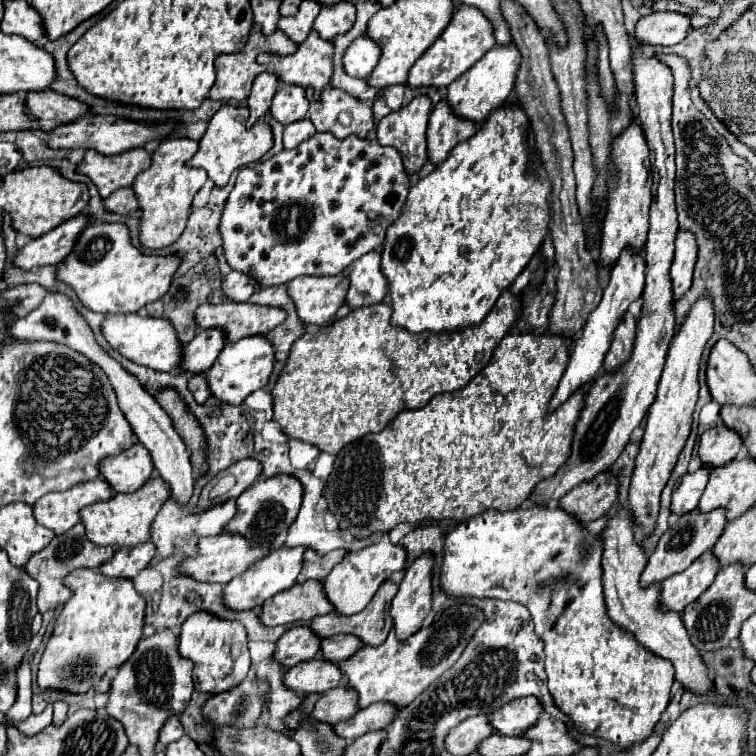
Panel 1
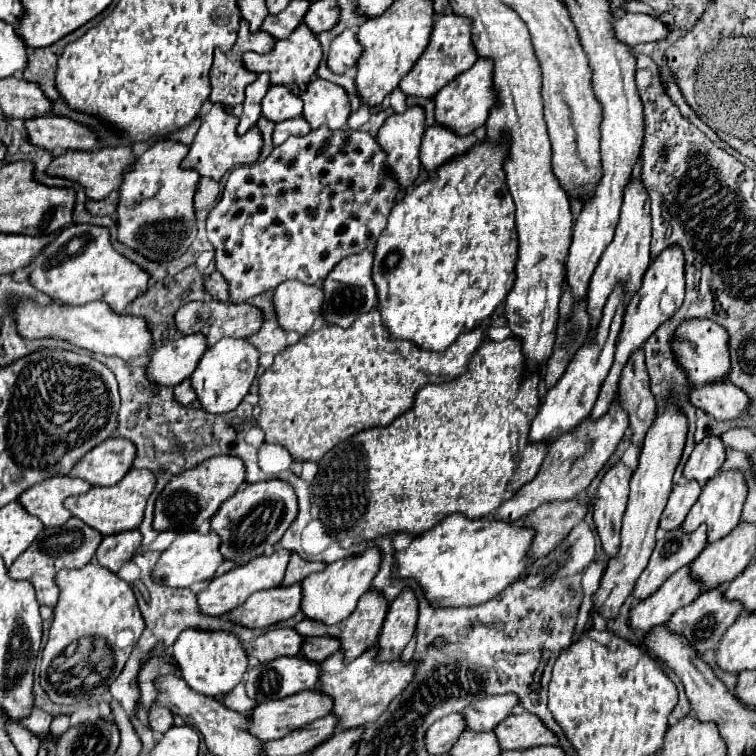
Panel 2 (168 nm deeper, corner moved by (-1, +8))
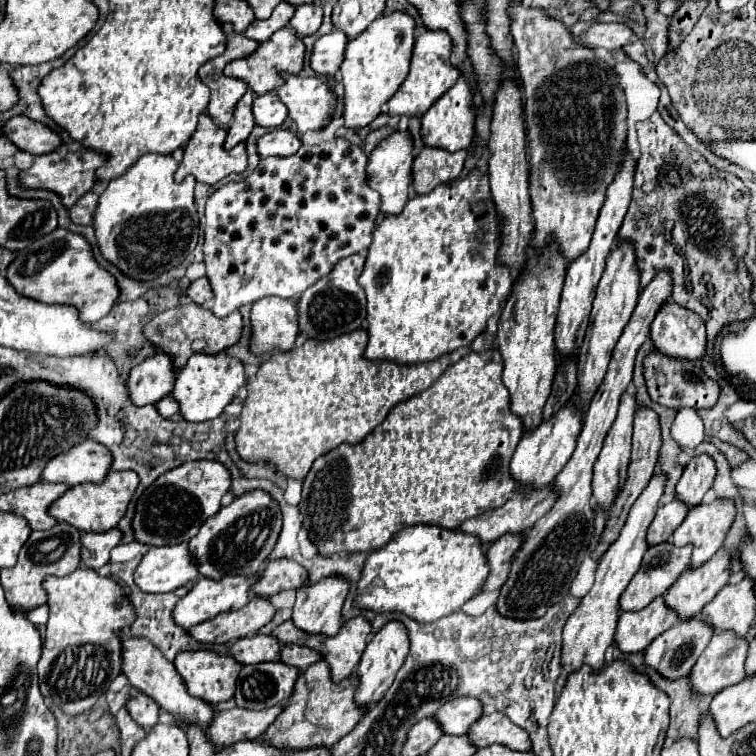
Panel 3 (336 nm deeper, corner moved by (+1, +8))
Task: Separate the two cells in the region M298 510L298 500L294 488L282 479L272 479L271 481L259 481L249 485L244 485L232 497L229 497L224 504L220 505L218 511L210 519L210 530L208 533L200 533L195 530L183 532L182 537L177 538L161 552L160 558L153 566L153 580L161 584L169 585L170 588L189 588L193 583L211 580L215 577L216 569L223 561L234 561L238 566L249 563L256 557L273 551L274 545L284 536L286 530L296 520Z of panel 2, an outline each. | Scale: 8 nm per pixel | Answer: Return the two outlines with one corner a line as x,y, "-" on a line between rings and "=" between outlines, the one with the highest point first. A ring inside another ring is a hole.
272,479
271,481
259,481
249,485
244,485
232,497
229,497
224,504
220,505
218,511
210,519
210,530
220,537
220,552
224,560
234,561
238,566
249,563
256,557
273,551
274,545
284,536
286,530
296,520
298,510
298,500
294,488
282,479
=
195,530
183,532
182,537
177,538
161,552
160,558
153,566
153,580
170,588
189,588
193,583
211,580
215,577
216,569
223,563
224,557
220,552
221,539
216,532
200,533

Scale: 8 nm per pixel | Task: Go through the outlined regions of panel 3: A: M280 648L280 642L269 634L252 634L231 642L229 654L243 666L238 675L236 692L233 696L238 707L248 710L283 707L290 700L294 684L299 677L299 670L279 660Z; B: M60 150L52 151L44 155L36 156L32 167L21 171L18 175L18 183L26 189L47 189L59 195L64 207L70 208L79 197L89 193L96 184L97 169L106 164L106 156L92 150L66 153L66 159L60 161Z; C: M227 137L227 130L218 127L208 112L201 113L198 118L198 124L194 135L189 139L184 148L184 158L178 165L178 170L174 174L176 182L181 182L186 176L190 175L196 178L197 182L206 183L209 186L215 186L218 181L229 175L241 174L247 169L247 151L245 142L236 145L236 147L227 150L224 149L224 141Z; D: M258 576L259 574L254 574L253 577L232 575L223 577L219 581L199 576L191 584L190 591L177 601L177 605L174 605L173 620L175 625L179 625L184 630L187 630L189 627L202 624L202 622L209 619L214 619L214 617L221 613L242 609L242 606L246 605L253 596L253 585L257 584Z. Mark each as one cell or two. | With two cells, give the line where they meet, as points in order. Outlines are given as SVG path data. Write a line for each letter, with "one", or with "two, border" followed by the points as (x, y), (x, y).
A: two, border (278, 660), (245, 664), (243, 666)
B: one
C: one
D: one

